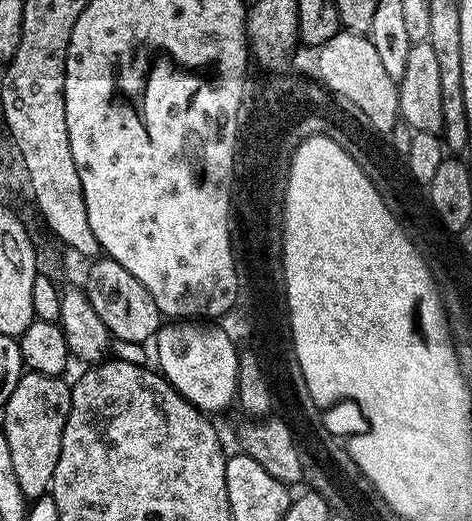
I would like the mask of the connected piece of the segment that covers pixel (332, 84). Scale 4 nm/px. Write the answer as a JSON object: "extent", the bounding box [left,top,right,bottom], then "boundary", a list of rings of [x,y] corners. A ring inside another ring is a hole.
{"extent":[316,30,400,134],"boundary":[[[341,30],[334,34],[334,38],[330,38],[330,42],[319,45],[316,56],[316,68],[320,71],[320,80],[325,85],[327,91],[336,93],[341,101],[349,100],[362,115],[365,116],[367,123],[371,125],[377,133],[390,134],[394,130],[394,126],[400,119],[400,107],[398,106],[398,94],[400,93],[397,81],[390,78],[390,74],[386,74],[386,69],[382,66],[378,54],[374,50],[374,42],[368,39],[367,35],[358,32],[349,32]]]}

